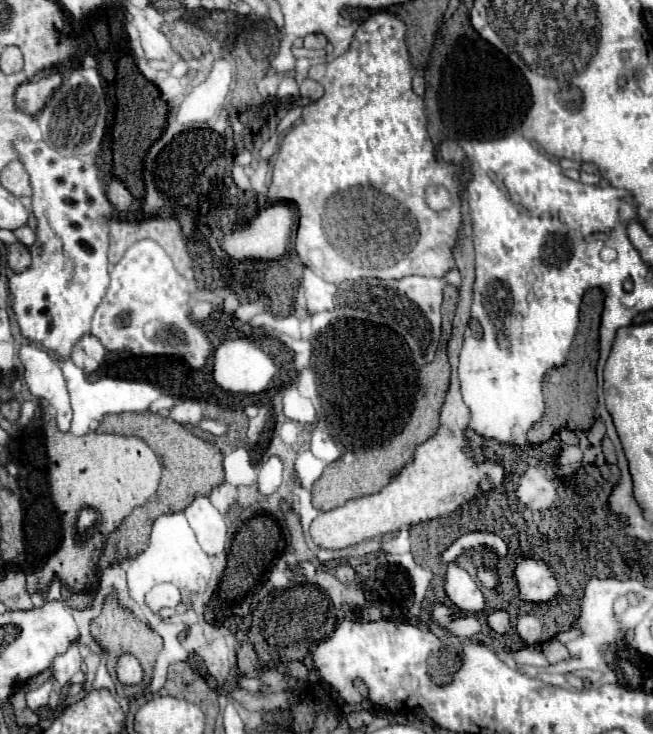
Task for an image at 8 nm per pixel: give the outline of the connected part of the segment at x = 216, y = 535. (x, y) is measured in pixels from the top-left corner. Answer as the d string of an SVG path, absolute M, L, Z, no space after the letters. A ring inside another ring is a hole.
M197 497L193 503L183 511L191 529L197 535L197 541L201 549L209 557L225 555L229 549L229 537L227 537L227 523L223 513L215 509L209 501L209 497Z

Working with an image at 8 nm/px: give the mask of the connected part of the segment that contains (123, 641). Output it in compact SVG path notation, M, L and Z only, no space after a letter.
M111 591L111 593L107 595L101 615L91 621L91 635L93 635L93 637L97 639L97 643L103 645L103 649L109 653L109 671L111 671L111 673L113 673L113 663L115 663L113 659L117 659L121 651L127 651L127 653L131 653L131 655L135 655L135 657L139 659L139 663L141 663L141 667L143 667L143 681L141 681L141 685L137 685L137 691L143 689L143 685L151 679L155 657L157 657L157 653L161 651L161 637L159 637L155 631L151 631L145 621L137 619L131 611L123 609L121 603L117 601L115 591Z

